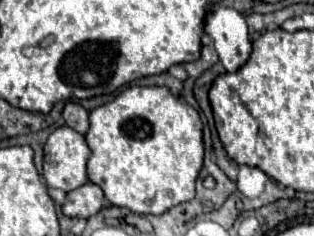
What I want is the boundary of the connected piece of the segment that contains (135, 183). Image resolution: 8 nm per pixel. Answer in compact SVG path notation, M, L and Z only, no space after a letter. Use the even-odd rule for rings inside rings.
M130 87L114 101L90 111L86 141L92 149L88 159L88 179L102 187L106 199L116 207L126 207L138 215L160 215L196 195L196 179L204 163L202 121L194 107L172 95L168 87Z

